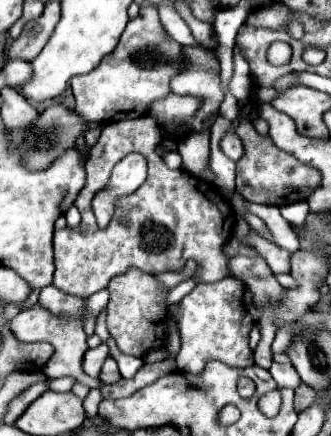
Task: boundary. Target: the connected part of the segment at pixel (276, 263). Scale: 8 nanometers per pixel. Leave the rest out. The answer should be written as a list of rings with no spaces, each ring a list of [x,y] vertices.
[[[251,230],[247,236],[247,244],[251,244],[253,248],[257,248],[257,252],[267,260],[267,264],[271,266],[273,272],[289,272],[289,252],[275,246],[273,242],[269,242],[267,238],[263,238],[259,232]]]

